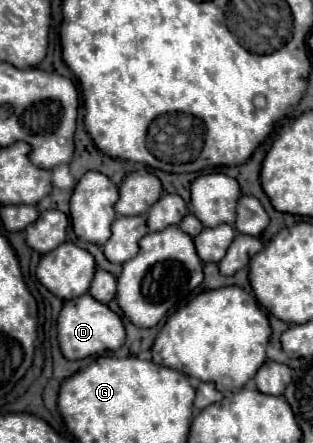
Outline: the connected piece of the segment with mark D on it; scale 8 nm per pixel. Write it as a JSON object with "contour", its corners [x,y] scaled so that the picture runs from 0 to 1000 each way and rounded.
{"contour":[[[284,661],[240,670],[227,679],[208,679],[188,720],[182,720],[182,756],[188,756],[188,783],[195,797],[240,815],[240,810],[265,810],[304,797],[329,797],[329,792],[367,792],[393,779],[399,770],[399,738],[393,725],[374,707],[361,707],[335,684],[284,670]]]}

